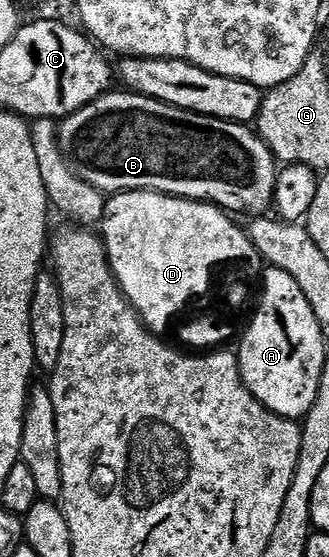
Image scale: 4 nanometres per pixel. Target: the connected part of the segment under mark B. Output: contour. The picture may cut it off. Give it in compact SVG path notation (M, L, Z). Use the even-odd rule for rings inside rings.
M109 89L105 95L90 101L82 109L78 109L74 114L67 115L58 127L58 138L60 141L60 152L64 154L65 159L72 164L73 171L80 176L84 182L89 183L91 187L97 187L105 193L119 193L122 191L158 191L162 195L171 195L177 199L195 199L205 203L214 203L217 207L229 212L237 213L241 211L247 217L260 217L265 214L267 207L273 206L275 197L276 177L278 172L278 160L272 154L272 150L264 144L264 140L251 126L243 123L232 123L230 120L218 120L210 116L202 116L196 112L190 112L186 109L176 108L172 104L163 103L160 100L154 100L149 96L136 94L127 89Z

